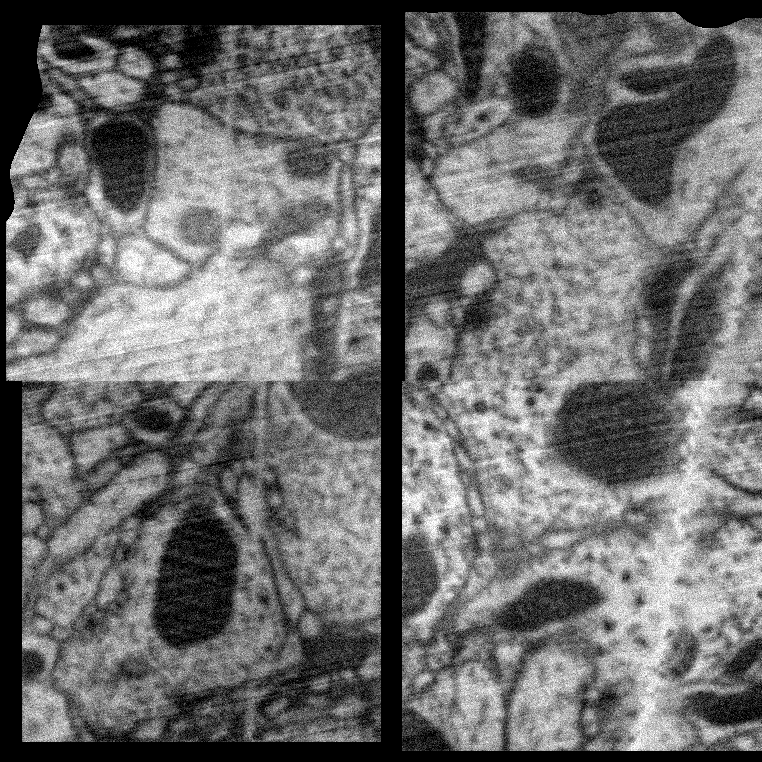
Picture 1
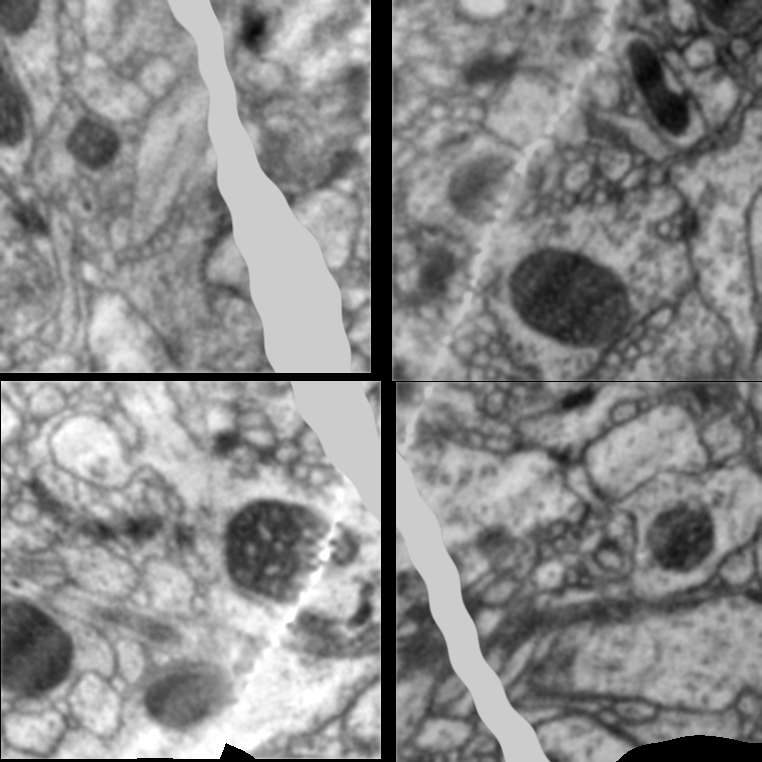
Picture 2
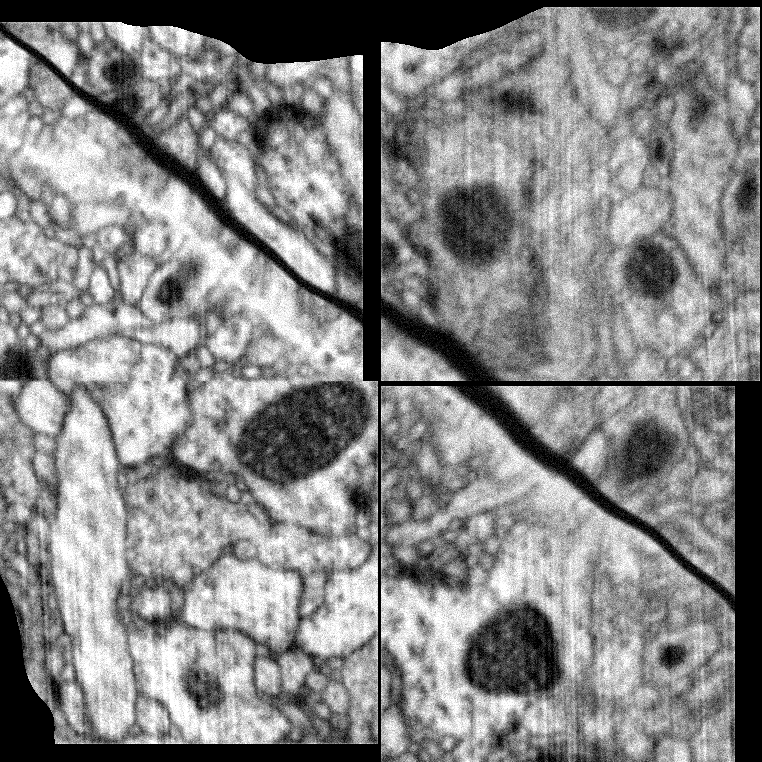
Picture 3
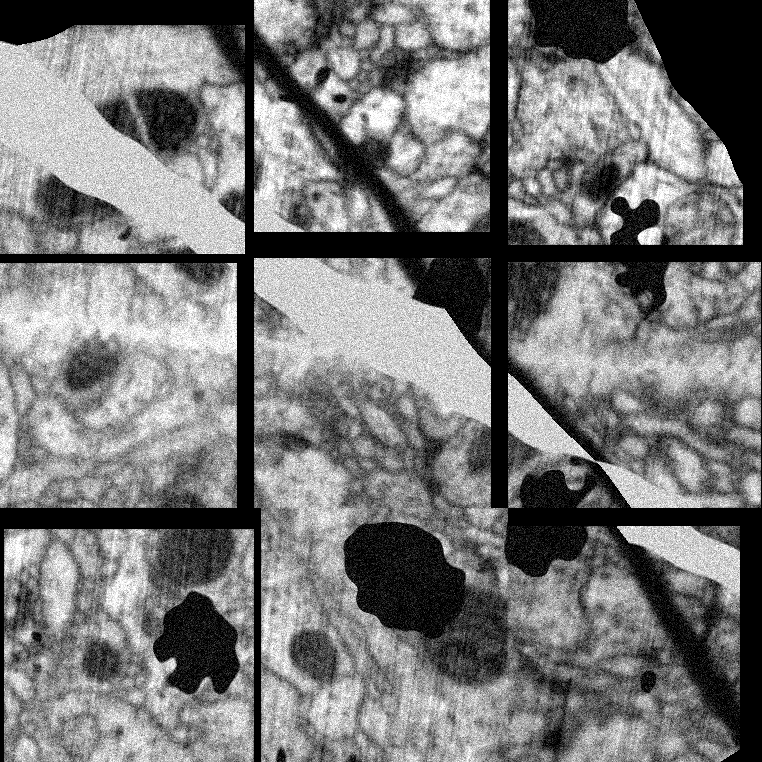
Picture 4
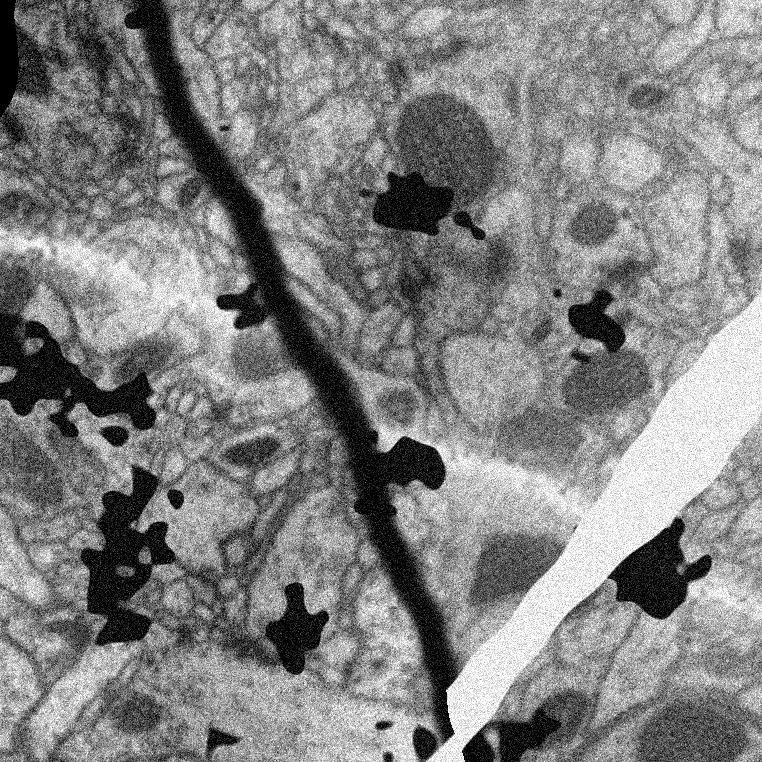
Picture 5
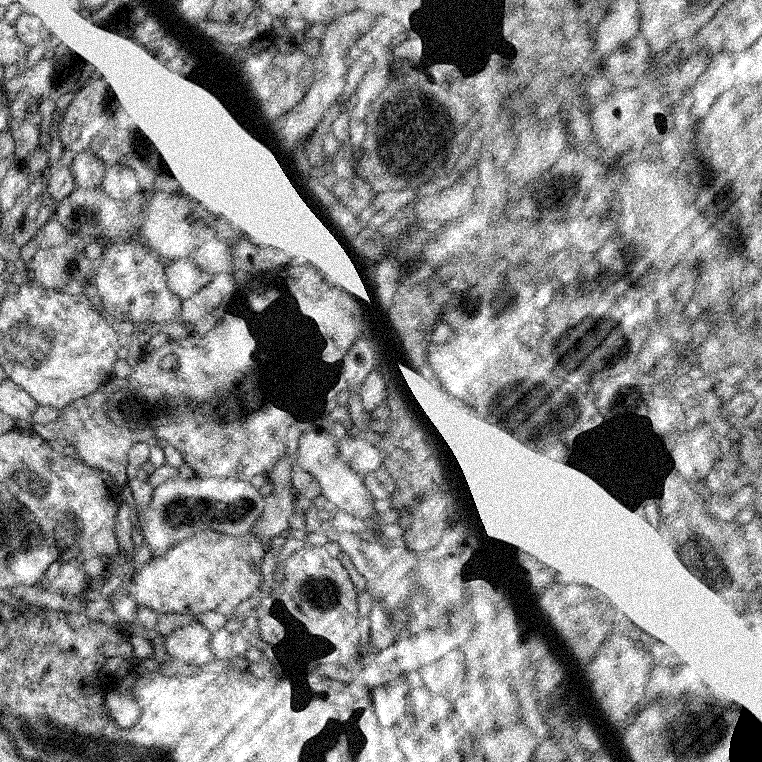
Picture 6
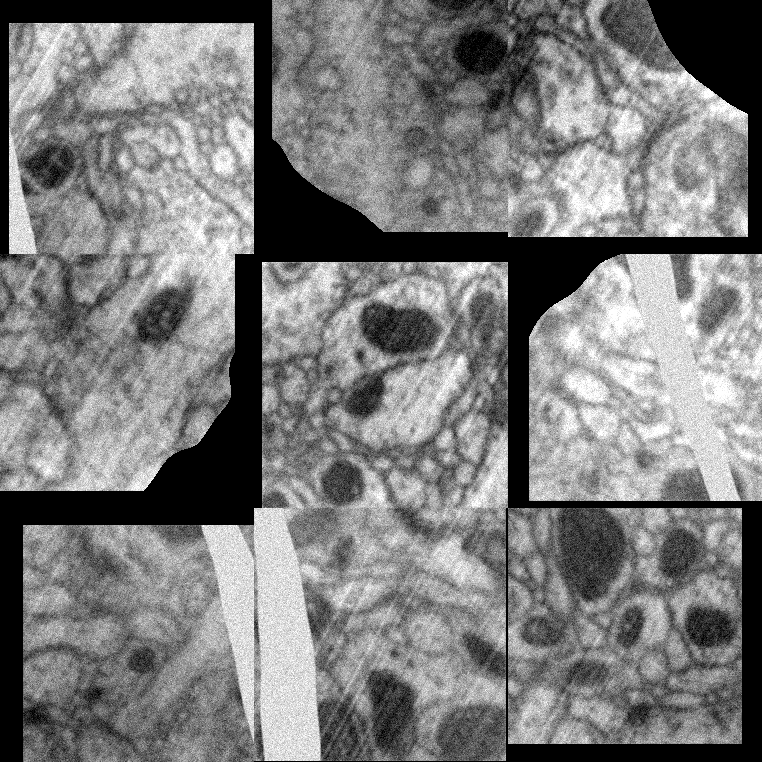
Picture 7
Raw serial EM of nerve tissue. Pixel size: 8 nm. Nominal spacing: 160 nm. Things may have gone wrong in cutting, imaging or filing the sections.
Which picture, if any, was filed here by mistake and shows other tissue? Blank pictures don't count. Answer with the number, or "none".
1

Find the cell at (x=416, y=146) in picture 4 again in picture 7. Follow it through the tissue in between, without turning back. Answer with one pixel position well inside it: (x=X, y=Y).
(x=289, y=376)

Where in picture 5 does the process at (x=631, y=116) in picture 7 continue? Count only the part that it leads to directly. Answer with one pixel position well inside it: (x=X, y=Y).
(x=43, y=317)

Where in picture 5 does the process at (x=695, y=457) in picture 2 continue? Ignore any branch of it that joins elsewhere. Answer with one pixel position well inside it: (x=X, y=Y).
(x=195, y=516)

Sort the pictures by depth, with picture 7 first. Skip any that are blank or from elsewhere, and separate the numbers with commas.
7, 6, 5, 4, 3, 2

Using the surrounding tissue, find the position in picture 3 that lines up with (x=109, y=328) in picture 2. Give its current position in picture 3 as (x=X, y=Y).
(x=635, y=450)

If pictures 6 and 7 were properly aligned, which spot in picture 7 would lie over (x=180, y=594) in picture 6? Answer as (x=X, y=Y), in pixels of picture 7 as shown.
(x=442, y=380)

